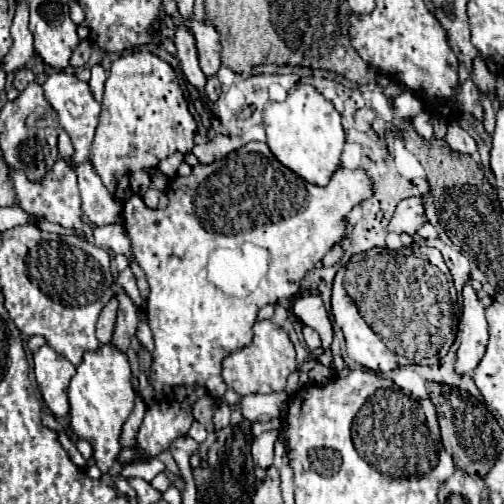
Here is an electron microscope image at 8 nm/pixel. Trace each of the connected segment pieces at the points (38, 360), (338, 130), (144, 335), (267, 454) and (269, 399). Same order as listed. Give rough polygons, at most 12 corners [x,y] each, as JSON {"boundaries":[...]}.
{"boundaries":[[[48,344],[34,352],[34,376],[56,418],[68,416],[76,368]],[[304,84],[264,108],[280,164],[326,186],[346,134]],[[139,322],[136,337],[152,354],[154,340],[147,322]],[[268,430],[252,442],[252,460],[262,468],[274,458],[278,430]],[[250,394],[238,404],[250,422],[268,422],[286,410],[288,394]]]}

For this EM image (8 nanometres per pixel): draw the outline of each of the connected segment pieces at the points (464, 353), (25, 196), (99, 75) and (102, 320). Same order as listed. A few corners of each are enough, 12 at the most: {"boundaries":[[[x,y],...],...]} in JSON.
{"boundaries":[[[463,288],[454,370],[472,374],[488,344],[484,306]],[[58,160],[44,182],[16,170],[18,206],[42,220],[92,230],[80,220],[76,172]],[[100,64],[92,66],[90,88],[102,100],[106,72]],[[112,298],[100,312],[96,338],[108,344],[114,330],[118,300]]]}

